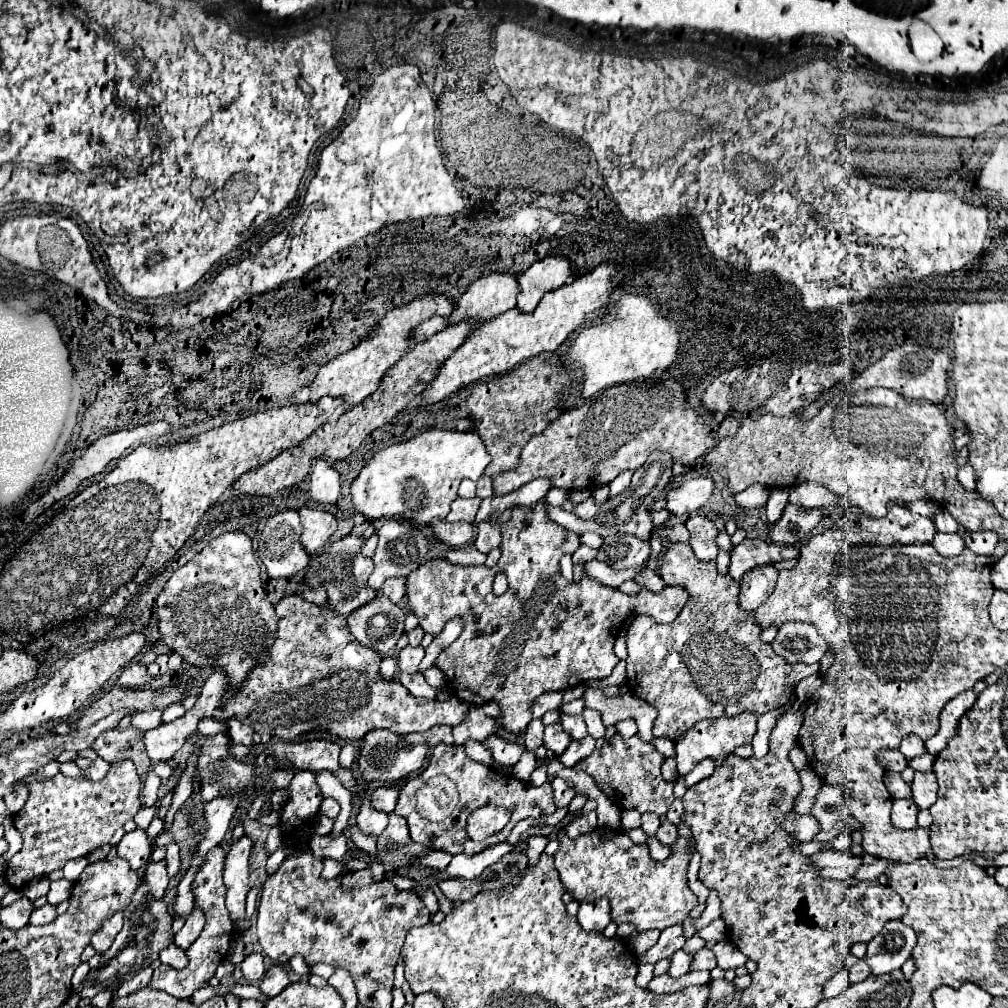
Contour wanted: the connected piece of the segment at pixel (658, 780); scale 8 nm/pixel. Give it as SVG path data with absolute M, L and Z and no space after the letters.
M614 733L610 739L602 743L602 747L594 749L590 757L582 759L574 769L586 771L598 785L606 797L618 805L618 809L638 809L640 813L652 811L660 817L666 815L670 803L674 801L674 783L666 783L660 775L664 757L654 749L652 743L642 741L638 735L624 739L620 733Z

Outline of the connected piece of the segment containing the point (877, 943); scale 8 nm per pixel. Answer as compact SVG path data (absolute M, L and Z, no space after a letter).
M888 921L884 929L868 943L866 961L874 975L890 973L904 965L912 955L916 945L914 929L906 927L902 921Z

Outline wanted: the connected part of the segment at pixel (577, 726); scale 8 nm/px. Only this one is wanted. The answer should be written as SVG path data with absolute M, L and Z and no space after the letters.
M562 713L560 725L564 727L564 731L566 731L572 739L584 739L584 737L588 735L586 723L584 723L584 719L582 719L580 715L566 715L566 713Z

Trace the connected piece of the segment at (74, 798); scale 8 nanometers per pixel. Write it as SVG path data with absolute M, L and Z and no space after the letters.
M112 765L102 781L70 779L58 773L52 779L30 783L30 795L14 817L16 829L24 837L24 847L12 857L4 869L10 887L22 889L34 877L44 877L54 869L62 869L66 861L86 857L100 845L110 843L116 829L124 827L142 807L142 779L132 765Z

